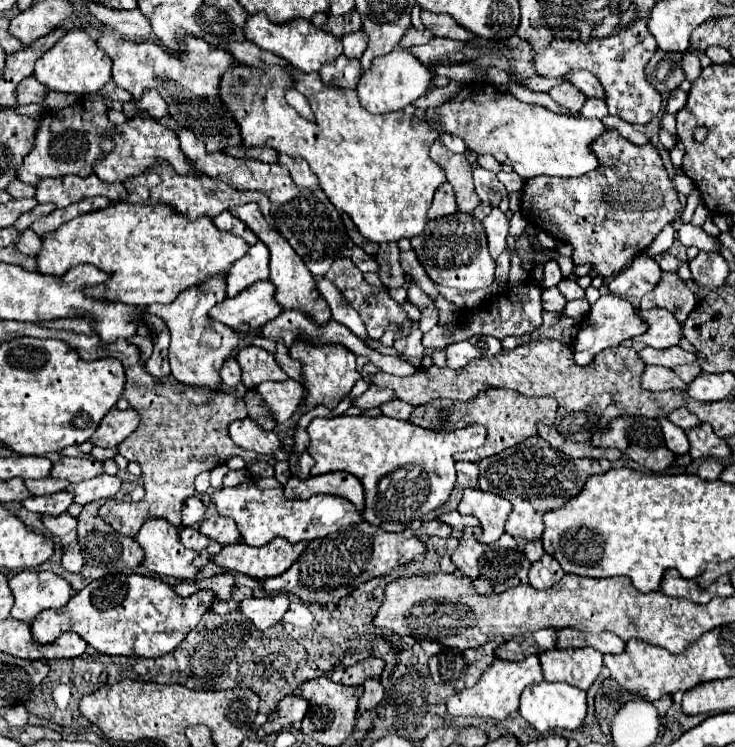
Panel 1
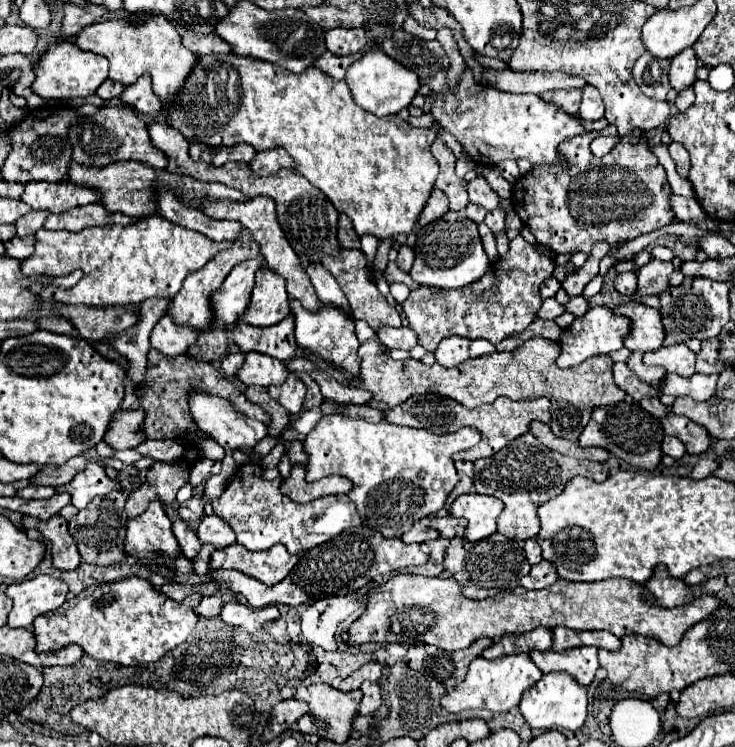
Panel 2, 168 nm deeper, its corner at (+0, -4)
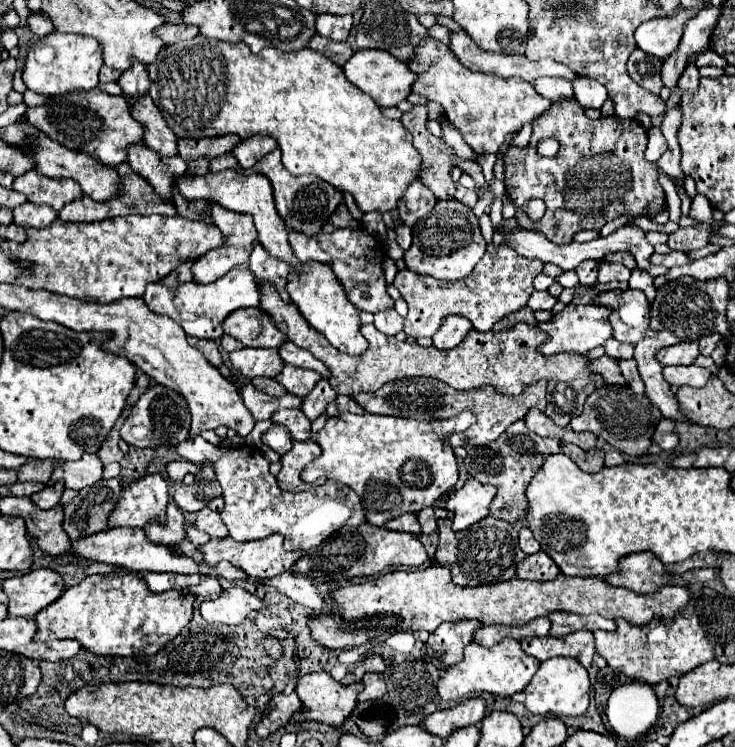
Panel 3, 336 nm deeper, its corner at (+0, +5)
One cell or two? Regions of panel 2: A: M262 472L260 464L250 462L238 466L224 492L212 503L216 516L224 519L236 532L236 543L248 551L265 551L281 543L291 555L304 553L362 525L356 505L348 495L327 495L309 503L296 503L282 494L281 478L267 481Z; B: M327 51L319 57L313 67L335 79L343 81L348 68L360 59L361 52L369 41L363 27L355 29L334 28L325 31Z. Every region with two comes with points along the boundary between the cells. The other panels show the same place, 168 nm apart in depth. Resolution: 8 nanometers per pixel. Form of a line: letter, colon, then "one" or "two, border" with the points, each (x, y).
A: one
B: two, border (327, 50), (337, 55), (360, 54)

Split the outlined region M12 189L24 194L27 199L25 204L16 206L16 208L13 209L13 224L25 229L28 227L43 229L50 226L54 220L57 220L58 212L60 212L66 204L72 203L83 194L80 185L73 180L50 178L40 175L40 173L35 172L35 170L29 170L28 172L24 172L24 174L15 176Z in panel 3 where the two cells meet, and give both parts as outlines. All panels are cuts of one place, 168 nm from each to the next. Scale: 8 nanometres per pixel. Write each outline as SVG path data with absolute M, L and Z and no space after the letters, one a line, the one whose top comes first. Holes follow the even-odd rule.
M35 170L15 176L12 189L24 194L27 202L46 205L57 213L83 194L80 185L73 180L50 178Z
M29 202L16 206L13 209L13 224L27 229L43 229L57 220L58 213L46 205L37 205Z

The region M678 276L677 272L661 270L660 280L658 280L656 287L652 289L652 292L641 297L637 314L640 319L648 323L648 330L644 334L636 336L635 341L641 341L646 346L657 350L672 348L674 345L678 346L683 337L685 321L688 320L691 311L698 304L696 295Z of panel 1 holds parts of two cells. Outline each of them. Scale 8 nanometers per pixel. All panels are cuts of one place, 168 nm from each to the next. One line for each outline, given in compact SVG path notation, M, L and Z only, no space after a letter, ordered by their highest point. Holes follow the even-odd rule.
M661 270L656 287L641 297L639 310L646 311L655 307L667 309L676 316L681 326L684 326L691 311L697 306L698 300L678 276L677 272Z
M655 307L646 311L638 309L637 314L648 323L648 330L636 336L635 341L657 350L678 346L683 337L683 326L670 311Z

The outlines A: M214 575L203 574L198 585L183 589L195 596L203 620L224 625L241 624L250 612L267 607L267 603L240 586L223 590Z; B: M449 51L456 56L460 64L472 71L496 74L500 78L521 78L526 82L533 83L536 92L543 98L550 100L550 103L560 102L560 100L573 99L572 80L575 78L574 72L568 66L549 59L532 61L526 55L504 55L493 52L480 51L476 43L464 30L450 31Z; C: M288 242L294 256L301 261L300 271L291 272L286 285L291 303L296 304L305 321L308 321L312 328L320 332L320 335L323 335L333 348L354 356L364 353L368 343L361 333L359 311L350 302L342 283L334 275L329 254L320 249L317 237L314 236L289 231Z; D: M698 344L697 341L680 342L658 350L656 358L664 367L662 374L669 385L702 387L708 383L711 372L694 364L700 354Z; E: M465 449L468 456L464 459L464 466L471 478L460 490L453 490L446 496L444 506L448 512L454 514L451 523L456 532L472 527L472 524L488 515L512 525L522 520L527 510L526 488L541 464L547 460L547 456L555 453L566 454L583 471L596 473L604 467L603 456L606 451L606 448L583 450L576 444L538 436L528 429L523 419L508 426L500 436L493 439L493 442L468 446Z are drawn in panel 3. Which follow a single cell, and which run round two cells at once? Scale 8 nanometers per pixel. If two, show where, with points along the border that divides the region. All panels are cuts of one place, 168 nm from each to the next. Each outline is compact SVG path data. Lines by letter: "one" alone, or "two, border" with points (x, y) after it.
A: two, border (223, 590), (216, 596), (204, 599), (197, 604)
B: two, border (571, 81), (561, 76), (546, 75), (540, 76), (532, 82)
C: two, border (301, 263), (312, 259), (330, 265)
D: two, border (693, 364), (666, 365), (664, 367)
E: two, border (471, 477), (481, 483), (491, 484), (496, 490), (488, 506), (489, 514)

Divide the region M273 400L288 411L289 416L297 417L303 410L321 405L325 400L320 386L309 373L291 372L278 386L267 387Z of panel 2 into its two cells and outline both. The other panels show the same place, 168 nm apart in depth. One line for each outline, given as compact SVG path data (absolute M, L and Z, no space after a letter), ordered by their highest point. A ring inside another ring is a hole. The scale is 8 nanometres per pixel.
M294 371L291 372L291 375L295 375L297 379L303 381L306 386L307 392L303 403L303 410L312 409L313 407L322 404L325 399L321 393L320 386L314 379L312 379L309 373L299 373Z
M289 373L287 379L278 386L267 387L273 400L288 411L289 416L297 417L303 411L303 403L307 392L303 381Z

